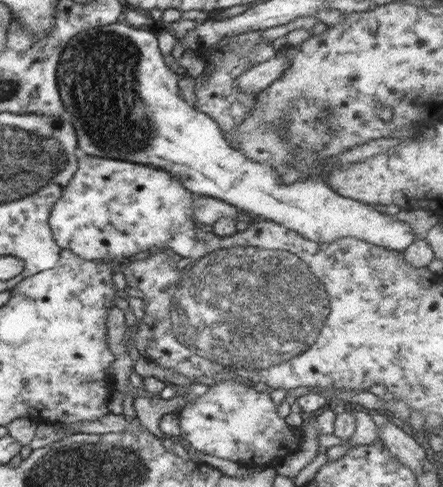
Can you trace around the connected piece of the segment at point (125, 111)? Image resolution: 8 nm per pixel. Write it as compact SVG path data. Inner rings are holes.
M123 20L111 25L104 25L98 27L92 27L82 31L78 36L69 40L67 47L63 50L63 54L58 61L57 68L57 81L58 89L60 90L60 96L64 103L64 108L68 113L67 119L73 124L75 133L77 134L77 145L87 155L98 157L110 157L116 160L134 161L138 164L149 164L162 170L172 173L175 177L178 177L187 188L188 191L196 194L197 197L212 197L218 200L223 200L233 207L240 208L241 212L247 215L250 220L268 220L277 222L286 228L287 230L293 230L299 232L306 239L313 240L314 242L329 243L333 240L344 237L356 237L357 239L369 242L370 244L388 248L391 251L402 251L407 249L418 237L412 234L410 225L405 221L400 221L394 217L394 214L386 213L382 211L382 206L367 204L360 200L354 200L340 196L336 193L322 177L316 177L312 173L304 176L298 181L291 184L279 183L280 174L267 164L261 162L254 162L250 160L245 154L242 154L239 150L236 150L225 139L223 130L218 126L218 123L211 119L206 113L200 112L196 107L188 105L184 99L178 96L178 80L180 75L176 74L169 66L164 63L162 53L158 48L156 27L151 28L134 28Z

